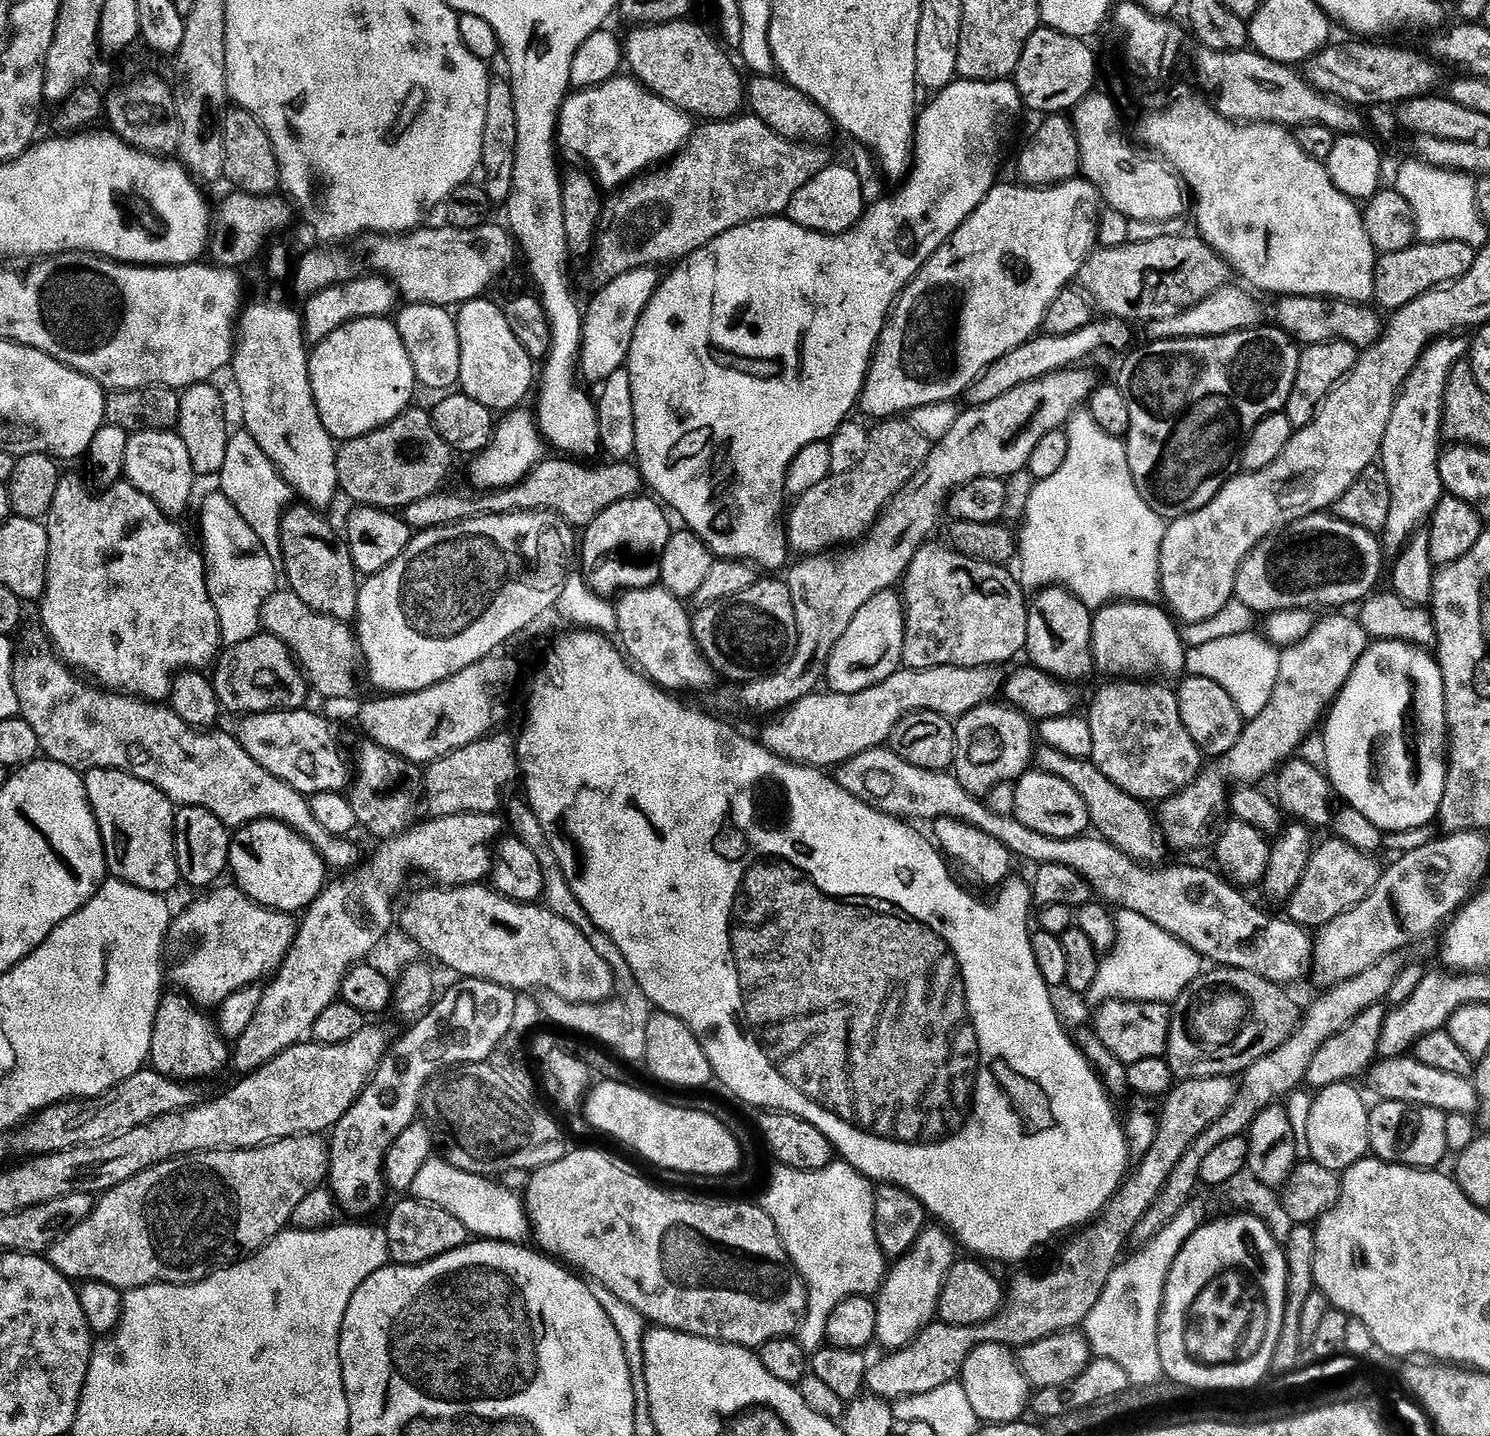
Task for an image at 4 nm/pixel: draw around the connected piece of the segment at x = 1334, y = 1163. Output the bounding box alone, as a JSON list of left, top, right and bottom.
[1308,1083,1369,1174]

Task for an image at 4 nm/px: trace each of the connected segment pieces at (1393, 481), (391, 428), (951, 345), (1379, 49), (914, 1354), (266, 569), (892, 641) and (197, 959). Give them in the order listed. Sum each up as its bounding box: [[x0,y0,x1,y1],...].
[[1378,334,1470,553],[336,406,454,510],[859,178,1102,418],[1307,42,1436,106],[864,1136,1164,1402],[200,490,278,646],[826,591,904,694],[170,886,297,1006]]

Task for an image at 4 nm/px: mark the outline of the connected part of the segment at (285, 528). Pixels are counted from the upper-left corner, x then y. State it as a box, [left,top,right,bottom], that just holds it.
[280,506,360,622]

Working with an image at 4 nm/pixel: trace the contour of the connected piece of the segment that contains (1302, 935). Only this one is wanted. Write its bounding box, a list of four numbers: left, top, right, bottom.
[834,746,1314,986]

